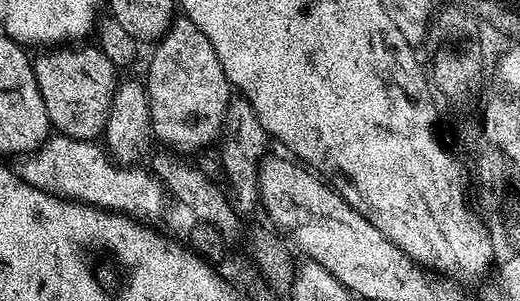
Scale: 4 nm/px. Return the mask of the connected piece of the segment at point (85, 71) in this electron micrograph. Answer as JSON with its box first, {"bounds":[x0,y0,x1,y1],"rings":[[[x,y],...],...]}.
{"bounds":[32,46,118,140],"rings":[[[52,46],[32,60],[32,69],[46,102],[48,123],[61,136],[75,140],[96,140],[103,137],[110,114],[112,96],[116,93],[118,70],[102,54],[99,46]]]}

